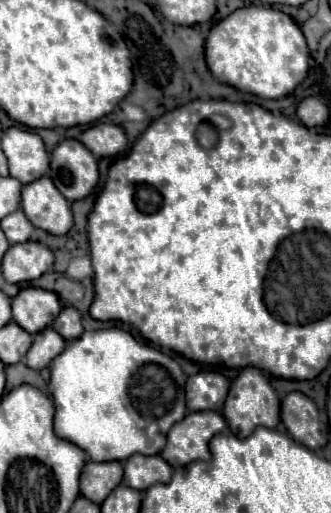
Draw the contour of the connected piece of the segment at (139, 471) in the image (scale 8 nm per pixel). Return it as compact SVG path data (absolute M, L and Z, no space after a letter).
M132 455L124 463L124 485L146 491L150 485L168 483L172 477L172 467L160 459L160 455Z

